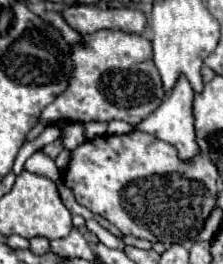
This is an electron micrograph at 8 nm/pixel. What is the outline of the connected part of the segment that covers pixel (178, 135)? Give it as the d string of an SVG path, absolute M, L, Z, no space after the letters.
M180 78L178 84L174 86L174 90L164 98L164 102L146 118L142 120L138 126L134 126L136 130L142 130L142 132L148 132L148 134L154 134L156 138L172 144L176 150L178 150L178 156L180 160L184 162L192 162L198 154L200 154L200 148L196 144L196 132L194 132L194 112L192 112L192 102L194 102L194 92L188 84L188 80Z

